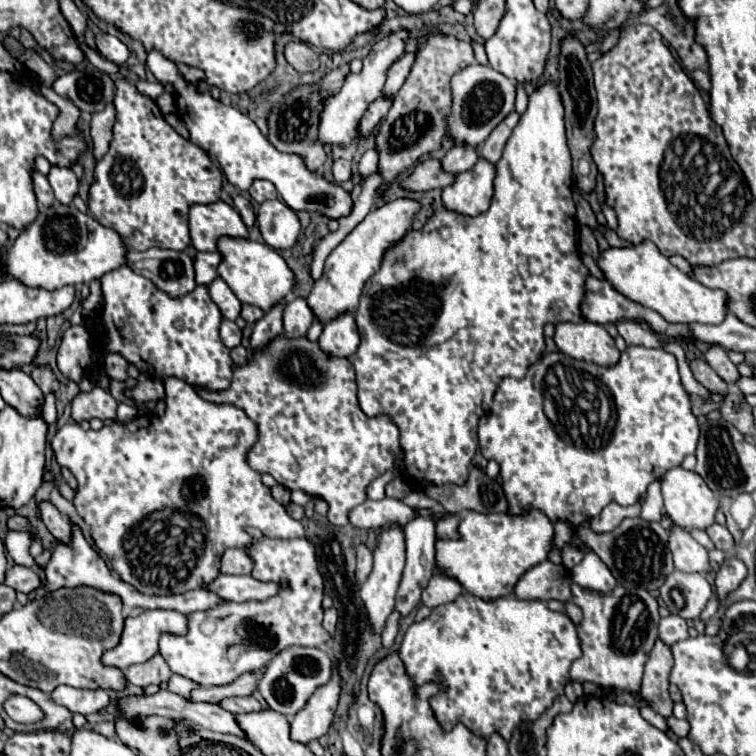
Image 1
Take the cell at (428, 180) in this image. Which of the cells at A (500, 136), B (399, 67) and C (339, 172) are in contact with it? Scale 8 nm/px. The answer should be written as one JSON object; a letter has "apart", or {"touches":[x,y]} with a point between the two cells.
{"A":"apart","B":"apart","C":"apart"}

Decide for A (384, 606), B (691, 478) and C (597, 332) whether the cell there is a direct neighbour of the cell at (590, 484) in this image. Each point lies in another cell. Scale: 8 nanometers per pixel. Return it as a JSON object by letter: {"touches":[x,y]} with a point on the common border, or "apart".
{"A":"apart","B":{"touches":[669,469]},"C":{"touches":[589,362]}}

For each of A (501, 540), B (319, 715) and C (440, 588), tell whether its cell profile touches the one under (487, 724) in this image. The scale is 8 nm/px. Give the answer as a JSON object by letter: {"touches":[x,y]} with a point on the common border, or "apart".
{"A":{"touches":[485,599]},"B":"apart","C":{"touches":[448,602]}}

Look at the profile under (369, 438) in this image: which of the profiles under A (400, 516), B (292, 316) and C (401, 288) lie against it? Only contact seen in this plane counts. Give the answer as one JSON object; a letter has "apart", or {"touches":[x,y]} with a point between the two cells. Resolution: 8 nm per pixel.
{"A":{"touches":[355,507]},"B":{"touches":[293,336]},"C":{"touches":[369,415]}}

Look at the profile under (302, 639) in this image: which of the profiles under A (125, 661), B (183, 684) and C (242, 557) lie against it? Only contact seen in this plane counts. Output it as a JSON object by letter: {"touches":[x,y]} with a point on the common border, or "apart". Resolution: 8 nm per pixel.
{"A":{"touches":[173,633]},"B":{"touches":[188,678]},"C":{"touches":[252,560]}}

